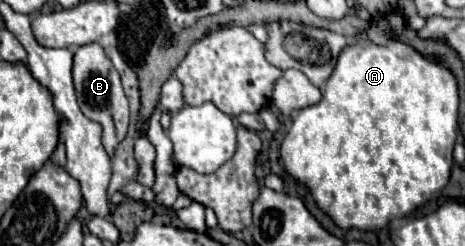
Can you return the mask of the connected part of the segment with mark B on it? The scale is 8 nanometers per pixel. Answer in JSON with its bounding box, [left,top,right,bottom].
[72,42,128,154]

